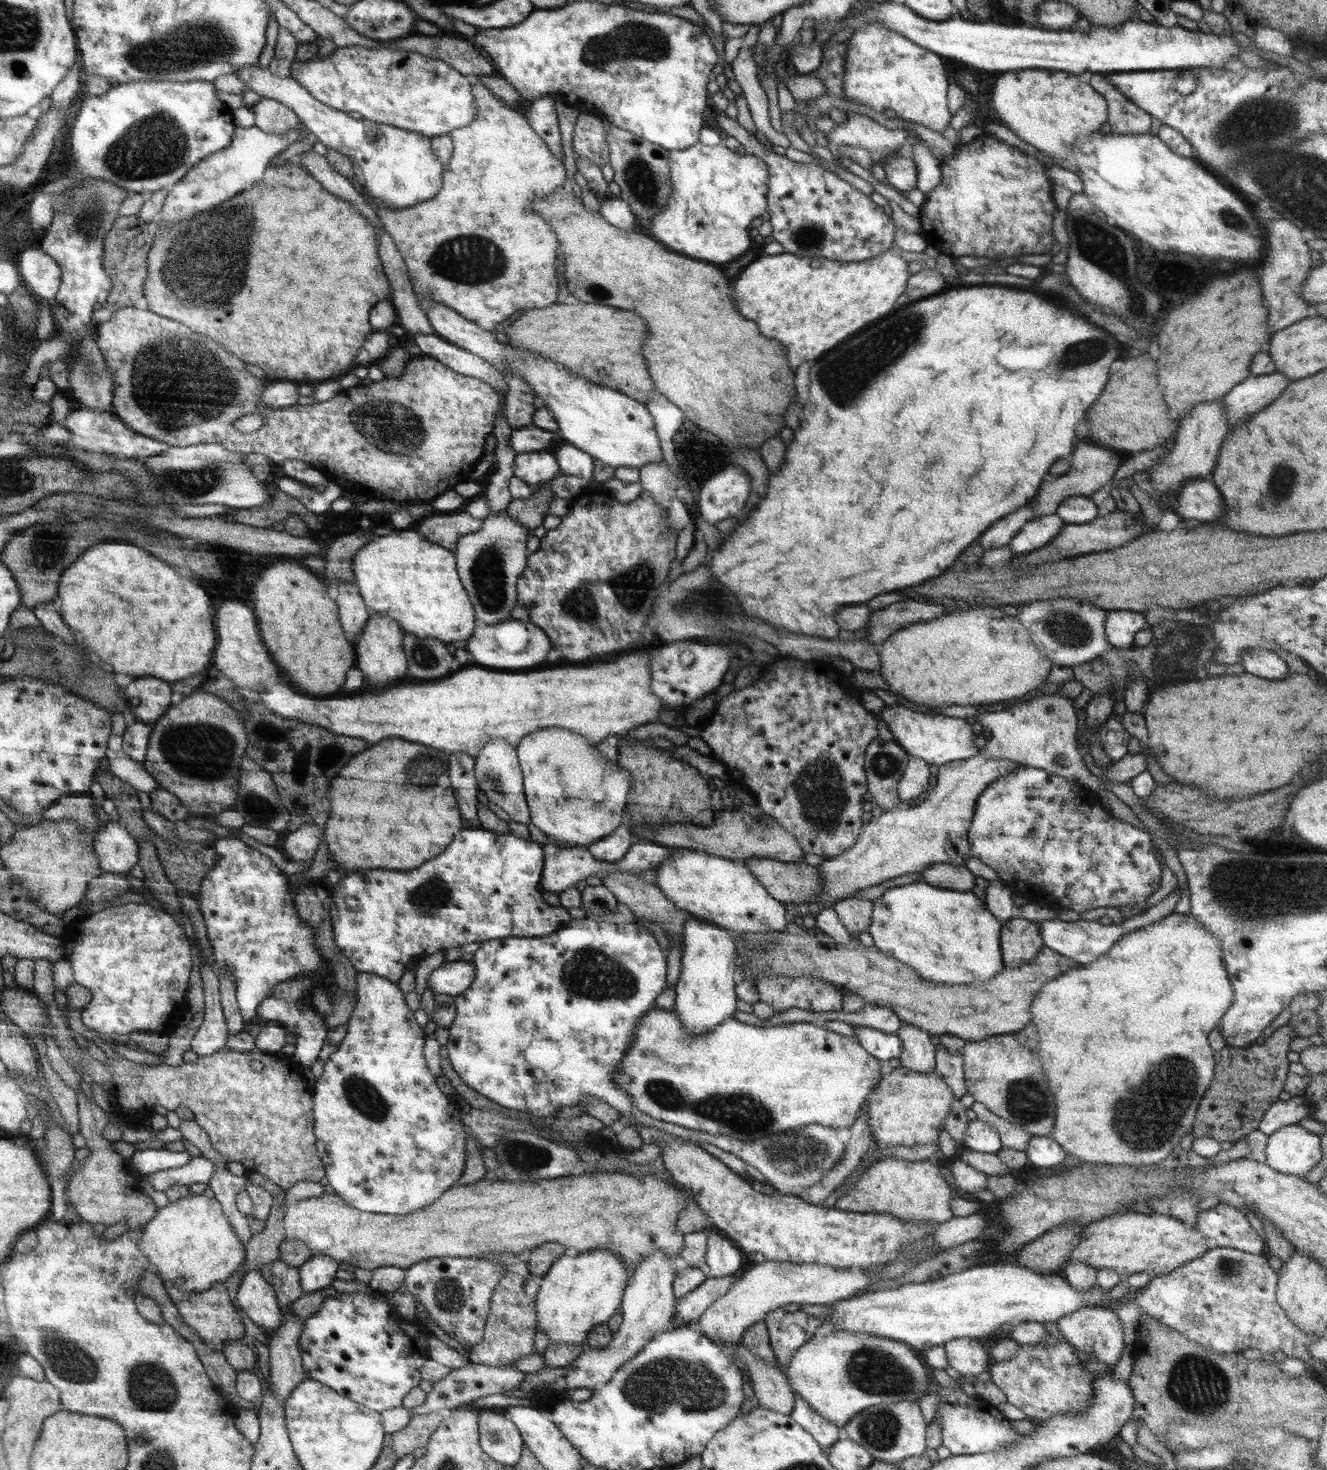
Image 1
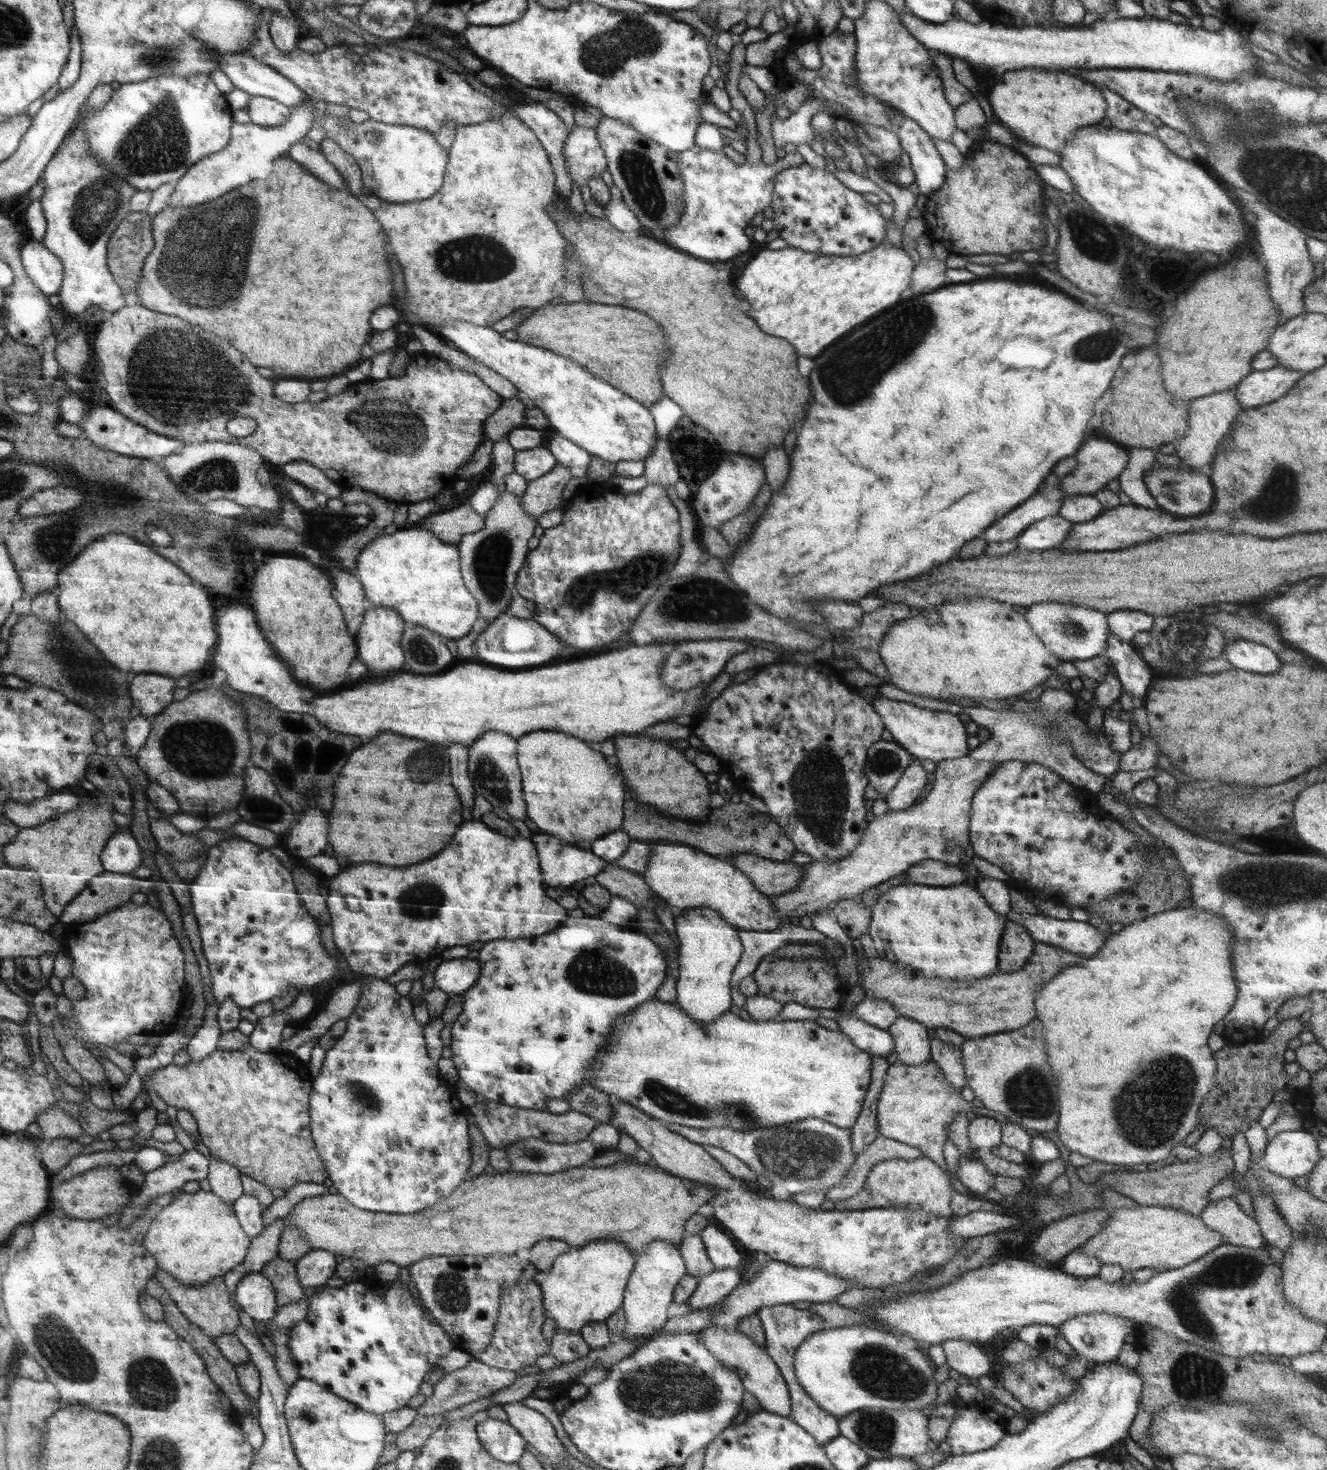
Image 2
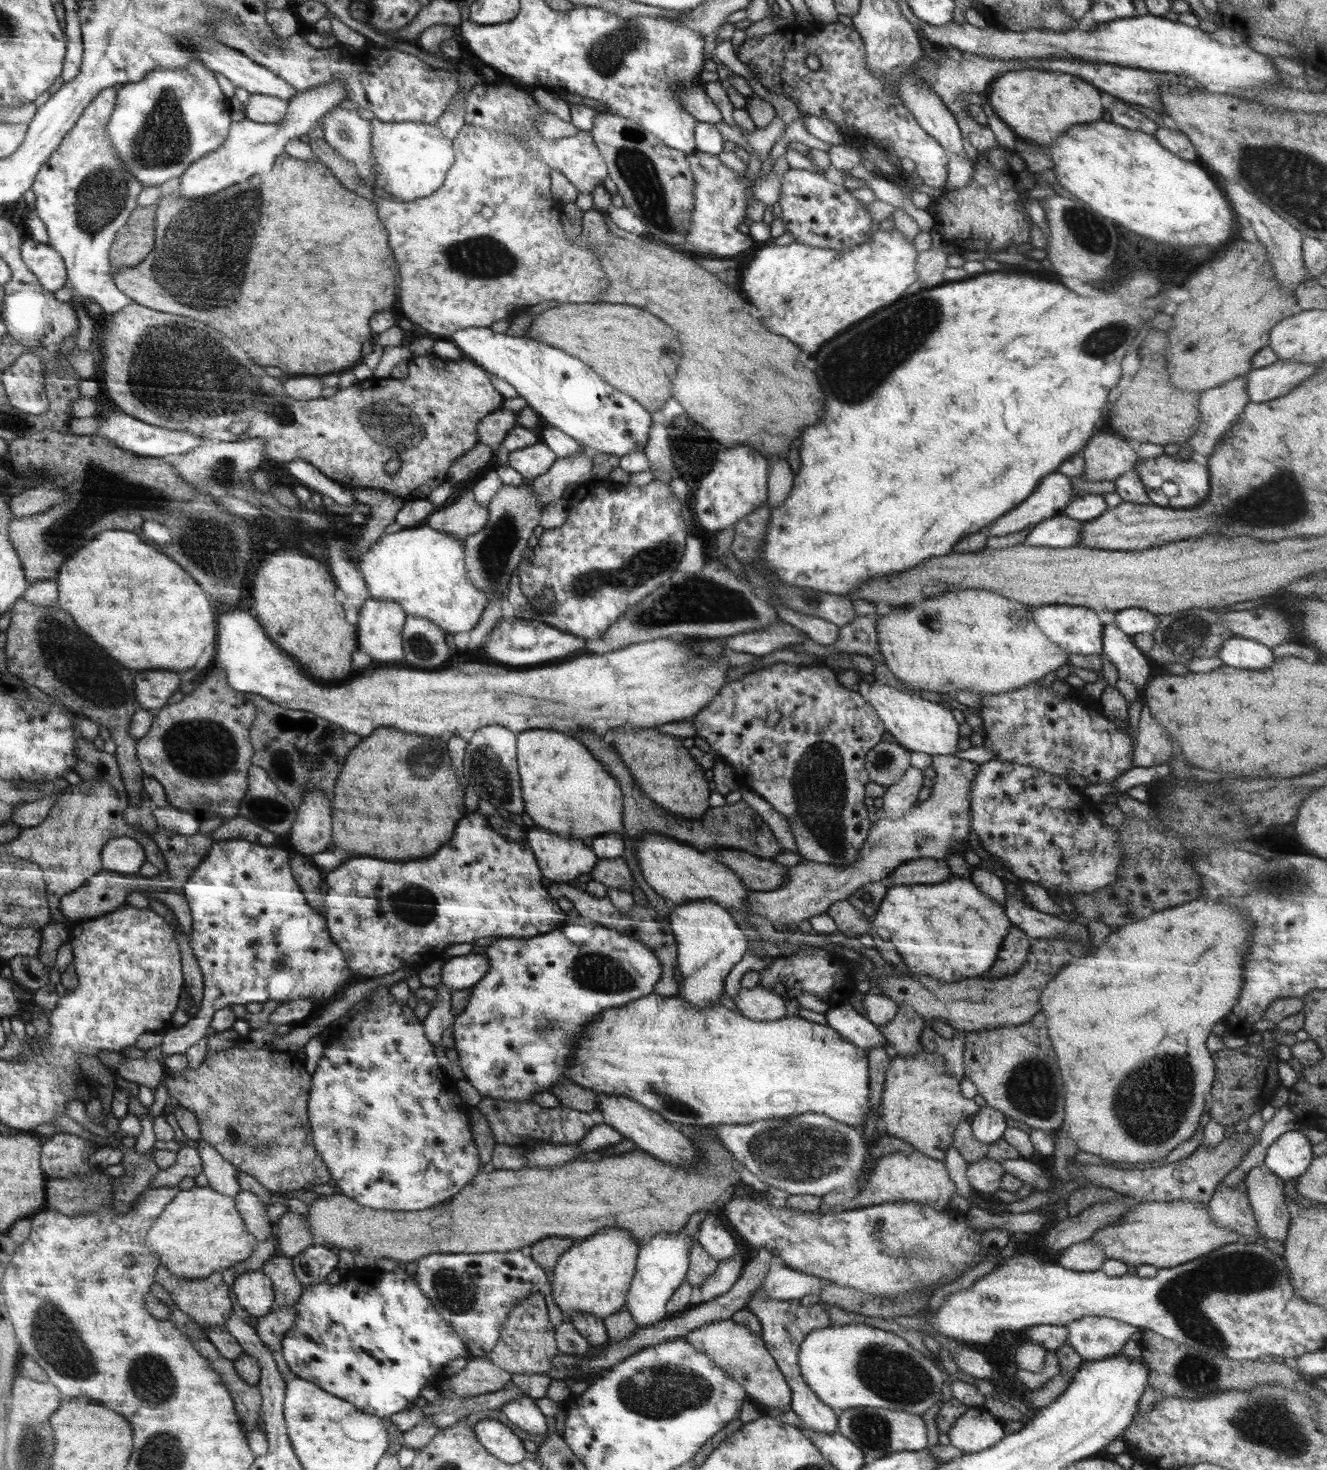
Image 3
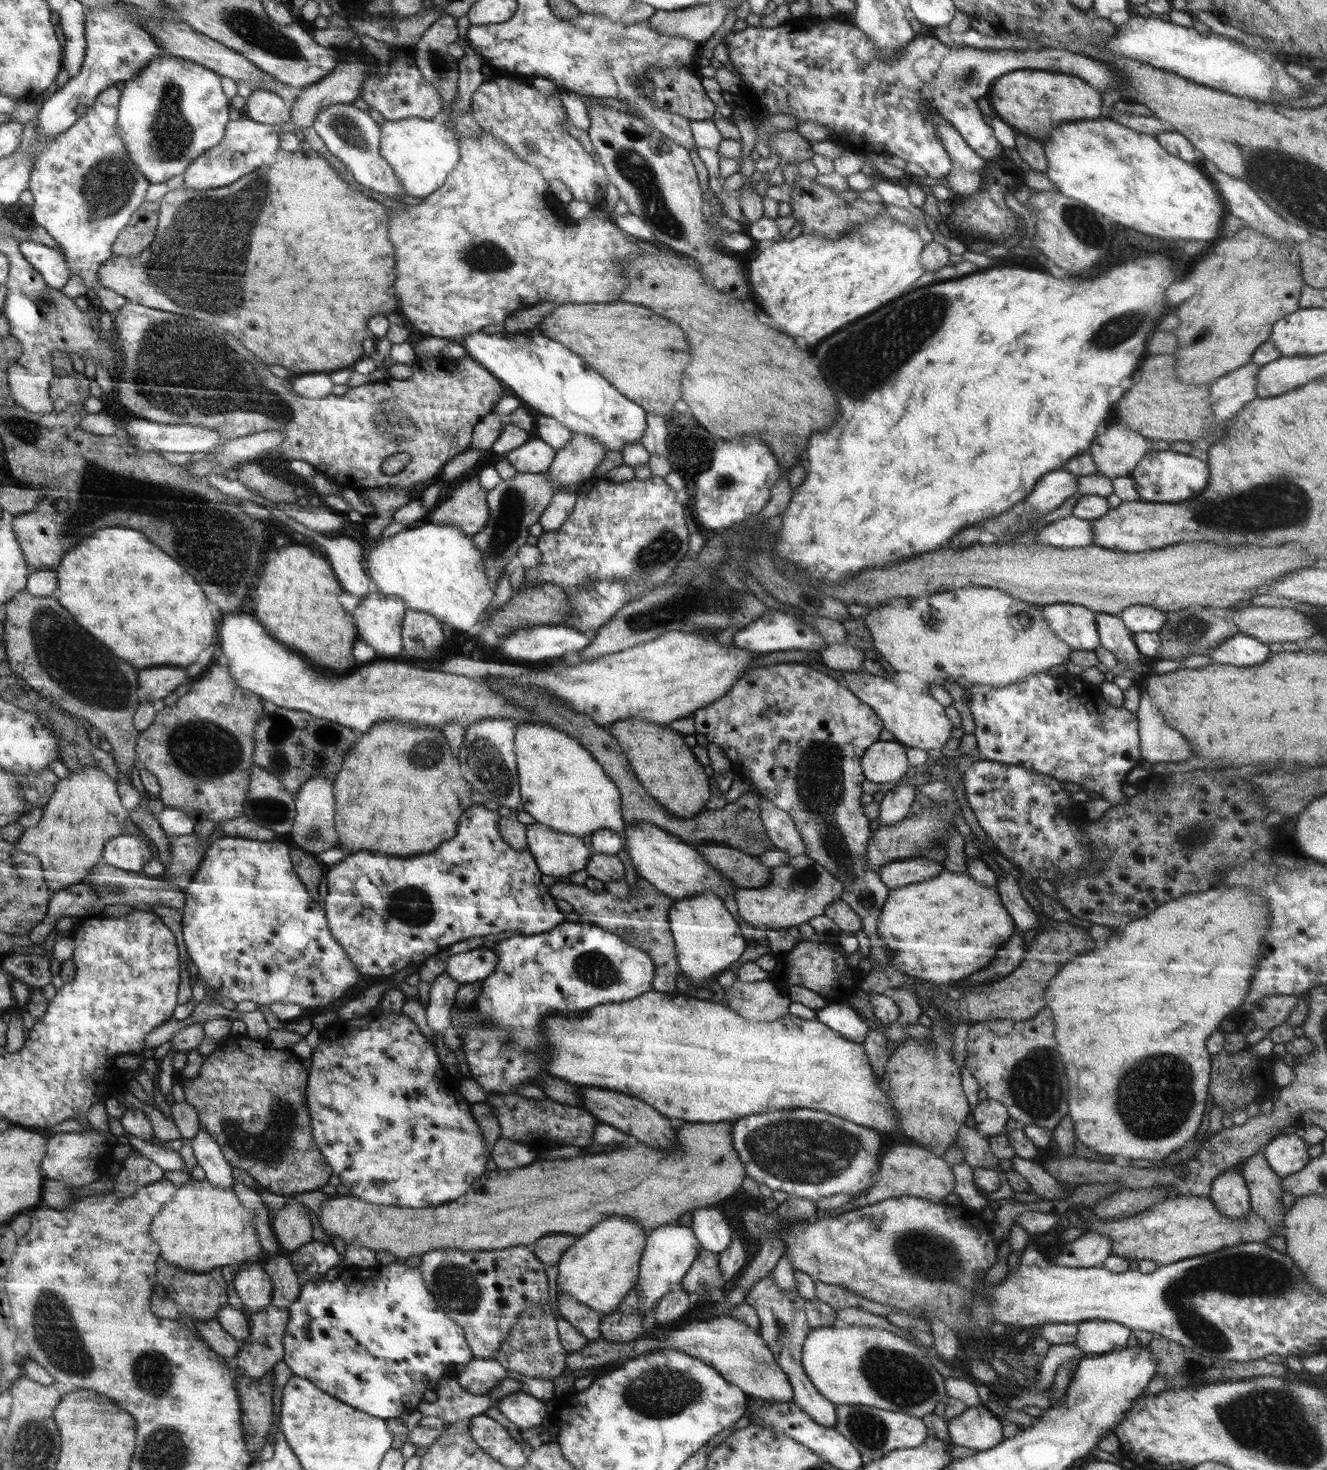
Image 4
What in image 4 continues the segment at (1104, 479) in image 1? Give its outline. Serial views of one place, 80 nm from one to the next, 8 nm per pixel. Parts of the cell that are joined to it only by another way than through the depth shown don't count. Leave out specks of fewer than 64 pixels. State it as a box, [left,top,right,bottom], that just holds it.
[1090,421,1152,478]

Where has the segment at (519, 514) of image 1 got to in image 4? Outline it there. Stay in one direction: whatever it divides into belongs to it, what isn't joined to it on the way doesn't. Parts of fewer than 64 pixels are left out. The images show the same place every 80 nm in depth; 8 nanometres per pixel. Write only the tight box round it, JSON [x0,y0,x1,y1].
[548,434,607,494]

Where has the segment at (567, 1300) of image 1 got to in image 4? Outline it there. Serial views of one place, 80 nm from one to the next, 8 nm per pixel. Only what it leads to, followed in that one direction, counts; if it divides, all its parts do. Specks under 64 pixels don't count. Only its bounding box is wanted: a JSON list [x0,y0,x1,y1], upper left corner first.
[557,1217,648,1315]

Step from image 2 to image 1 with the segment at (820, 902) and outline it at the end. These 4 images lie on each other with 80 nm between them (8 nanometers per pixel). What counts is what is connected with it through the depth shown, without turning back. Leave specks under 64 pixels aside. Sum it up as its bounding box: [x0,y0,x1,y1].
[810,752,1022,904]

